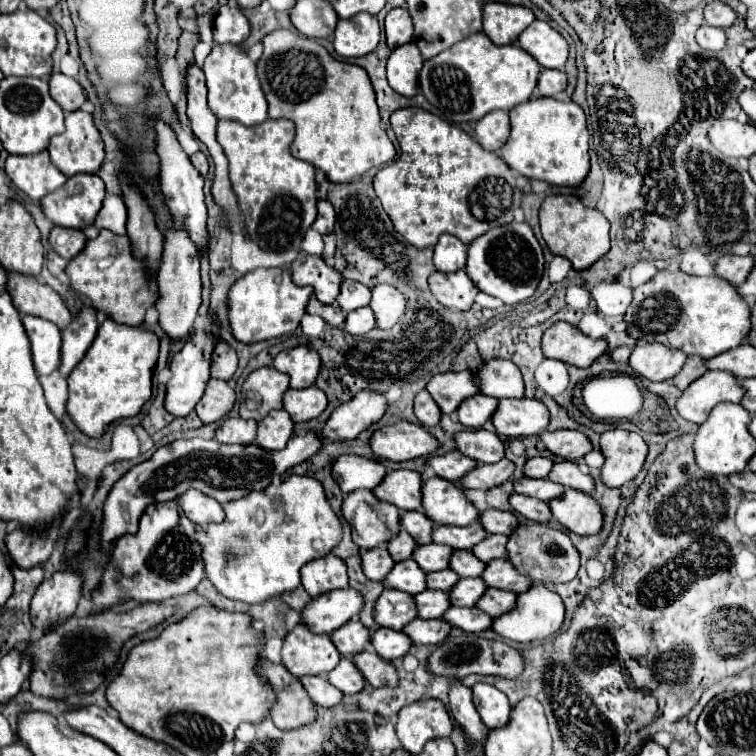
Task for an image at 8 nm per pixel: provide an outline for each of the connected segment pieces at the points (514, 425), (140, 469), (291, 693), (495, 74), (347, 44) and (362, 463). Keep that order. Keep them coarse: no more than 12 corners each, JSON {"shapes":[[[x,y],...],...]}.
{"shapes":[[[498,400],[498,434],[524,438],[548,426],[538,400]],[[318,432],[284,450],[174,440],[104,502],[100,542],[136,534],[146,506],[196,488],[220,504],[312,458]],[[260,658],[256,674],[276,702],[270,718],[290,730],[316,720],[308,692],[282,664]],[[478,32],[426,60],[420,90],[446,120],[526,102],[540,64]],[[376,16],[338,20],[334,50],[342,58],[370,54],[380,42]],[[342,454],[332,478],[344,494],[376,488],[386,476],[378,460]]]}

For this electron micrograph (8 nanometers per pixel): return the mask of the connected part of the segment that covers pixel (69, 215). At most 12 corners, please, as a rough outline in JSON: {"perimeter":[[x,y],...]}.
{"perimeter":[[76,174],[40,200],[58,226],[94,224],[106,196],[96,174]]}

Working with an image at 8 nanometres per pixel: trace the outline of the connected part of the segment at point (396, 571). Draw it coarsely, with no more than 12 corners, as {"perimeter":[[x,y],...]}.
{"perimeter":[[408,558],[394,564],[384,586],[414,596],[426,572]]}

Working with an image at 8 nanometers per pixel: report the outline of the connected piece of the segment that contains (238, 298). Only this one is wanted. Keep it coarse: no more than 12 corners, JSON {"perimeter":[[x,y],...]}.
{"perimeter":[[256,268],[228,292],[244,344],[292,334],[310,286],[284,268]]}

